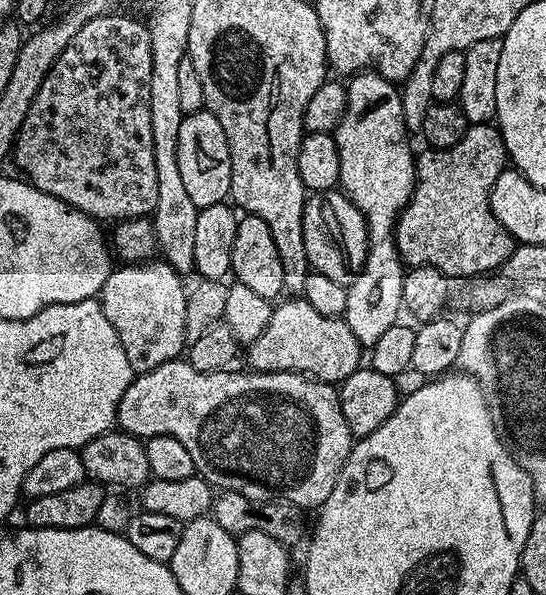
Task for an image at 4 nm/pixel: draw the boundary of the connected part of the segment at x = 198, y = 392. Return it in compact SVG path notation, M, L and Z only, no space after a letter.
M174 360L167 364L159 364L159 368L148 370L145 374L137 374L133 383L123 392L123 400L119 400L117 409L116 425L127 434L133 434L139 439L151 438L153 436L175 436L187 448L191 460L195 464L197 474L206 482L221 490L239 492L256 502L290 502L302 508L320 508L331 496L331 488L335 488L335 480L339 480L343 464L347 456L353 450L354 436L351 428L347 428L347 420L343 420L343 408L338 391L330 383L320 382L319 379L307 374L296 374L295 372L244 372L240 374L237 368L226 368L216 370L208 374L199 372L187 360Z

